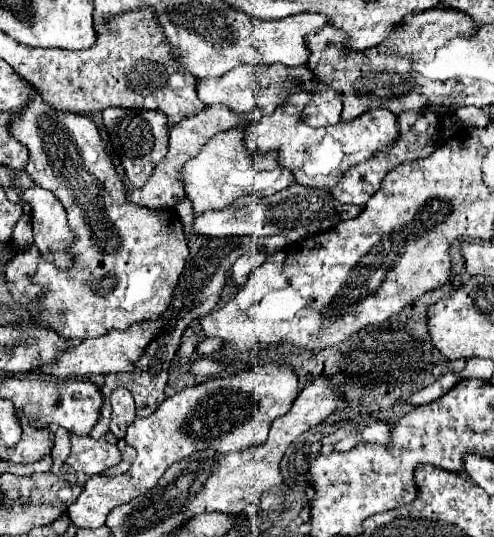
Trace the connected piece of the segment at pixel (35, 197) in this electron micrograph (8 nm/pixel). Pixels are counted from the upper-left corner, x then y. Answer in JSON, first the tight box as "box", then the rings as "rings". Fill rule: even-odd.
{"box":[20,186,72,268],"rings":[[[32,186],[20,194],[22,202],[30,204],[32,228],[34,228],[34,244],[38,250],[54,252],[54,264],[60,268],[68,268],[70,260],[66,254],[68,242],[72,242],[72,234],[68,234],[66,210],[58,202],[58,198],[40,186]]]}

